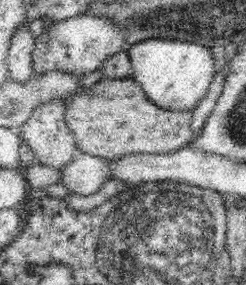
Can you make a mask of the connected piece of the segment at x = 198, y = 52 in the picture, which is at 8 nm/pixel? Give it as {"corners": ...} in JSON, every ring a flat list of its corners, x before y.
{"corners":[[151,38,129,46,127,53,133,67,131,78,163,110,195,110,211,86,215,60,209,47,172,38]]}

